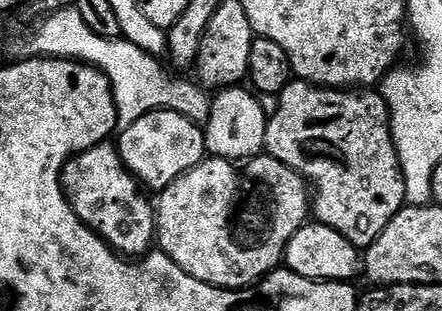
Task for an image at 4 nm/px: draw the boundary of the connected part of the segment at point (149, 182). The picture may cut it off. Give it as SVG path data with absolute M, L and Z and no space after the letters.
M152 110L128 123L125 139L119 142L121 161L142 186L153 192L165 190L174 178L183 176L206 157L205 135L198 123L170 110Z

